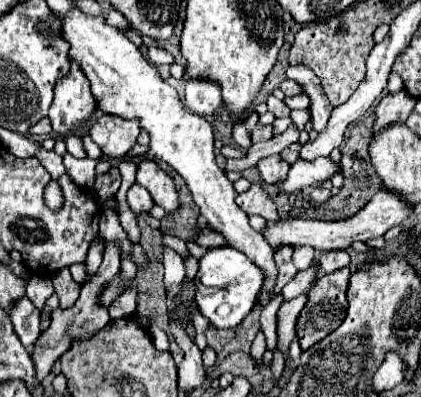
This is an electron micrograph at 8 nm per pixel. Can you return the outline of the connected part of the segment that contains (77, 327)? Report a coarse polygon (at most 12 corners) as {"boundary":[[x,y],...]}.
{"boundary":[[104,243],[104,261],[70,309],[56,309],[32,347],[40,381],[74,341],[110,321],[98,297],[120,271],[120,247]]}

